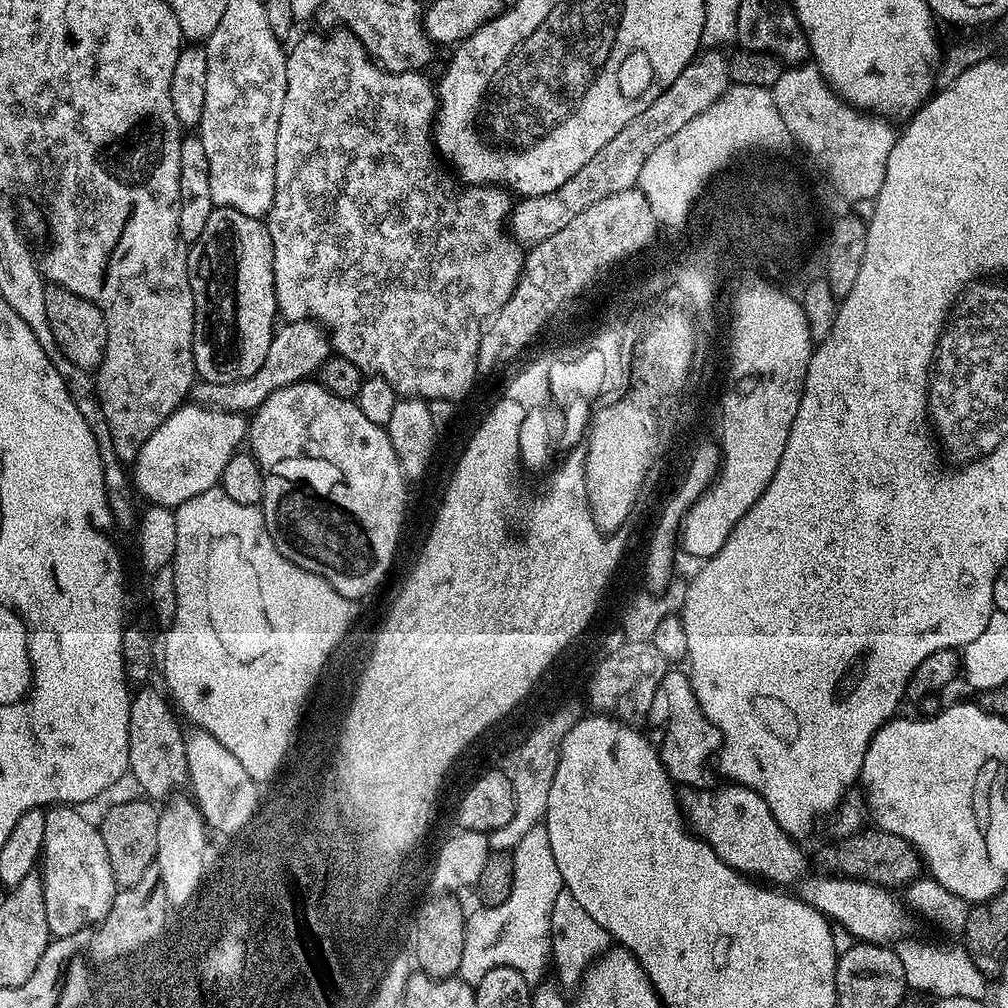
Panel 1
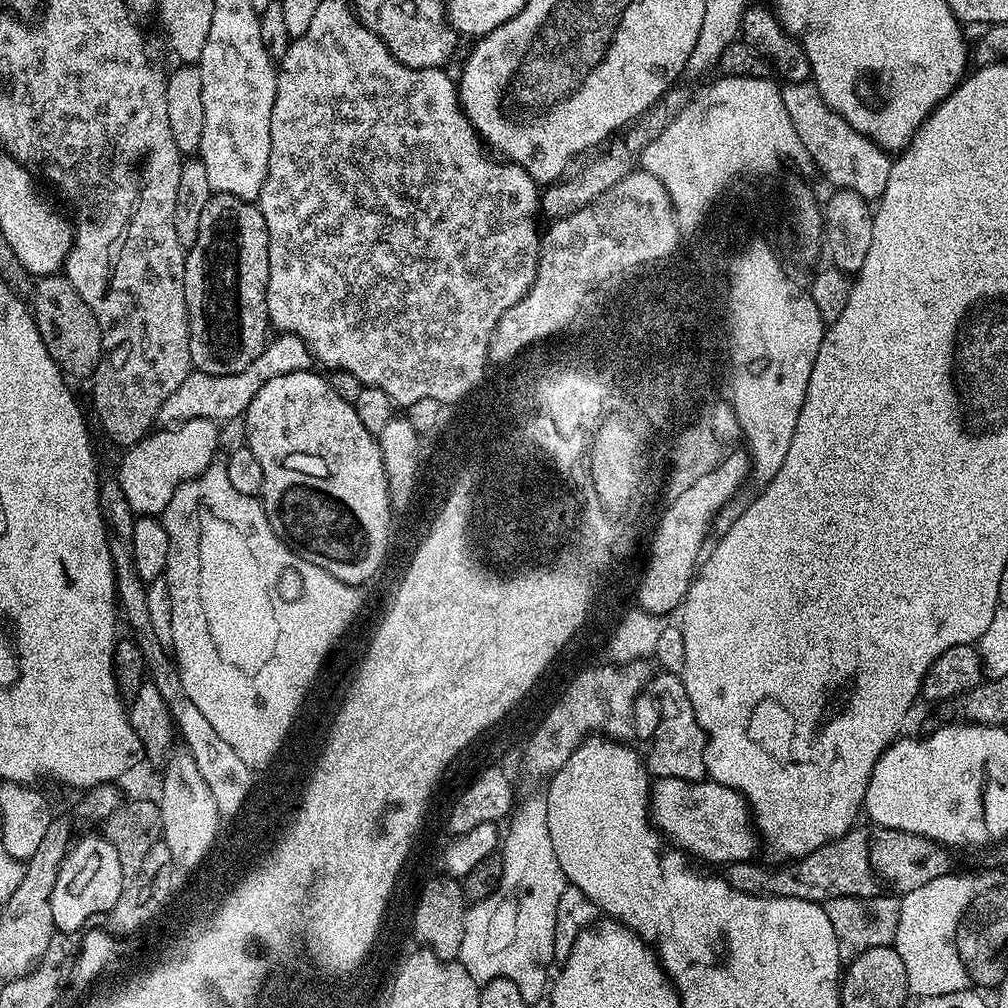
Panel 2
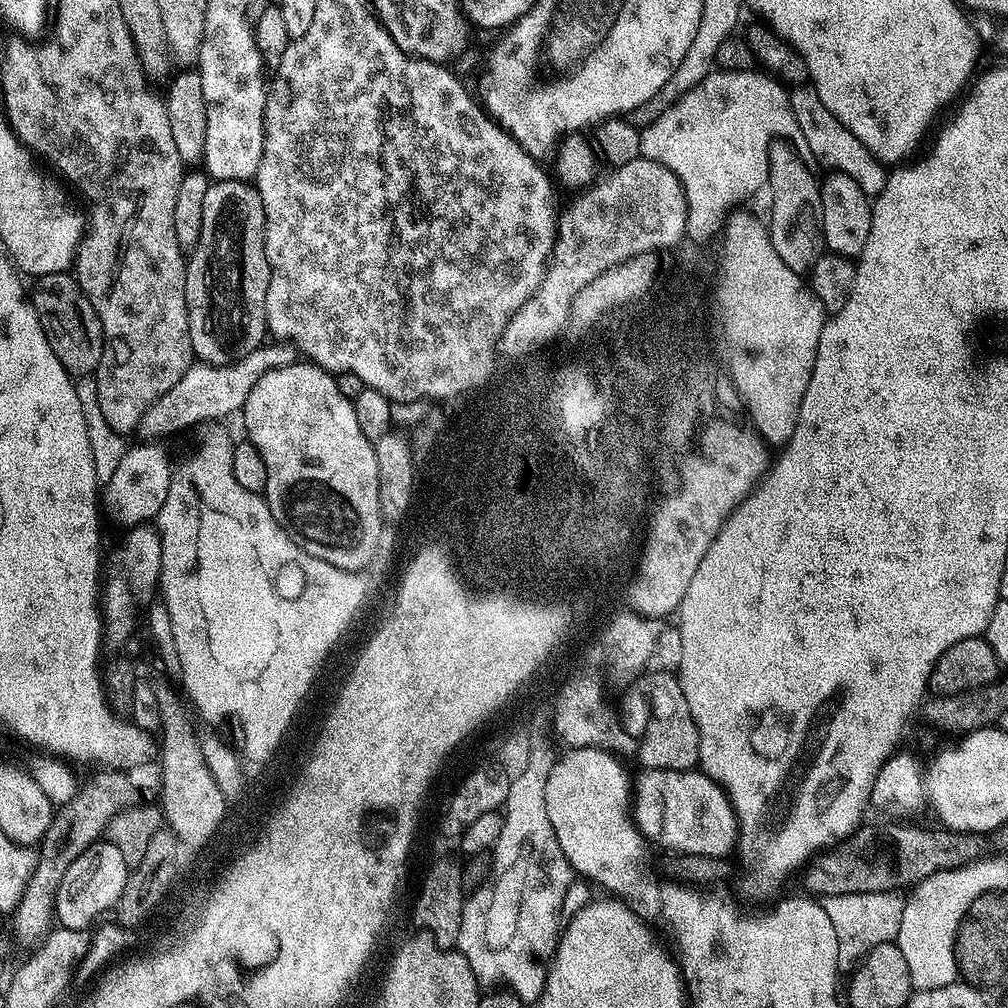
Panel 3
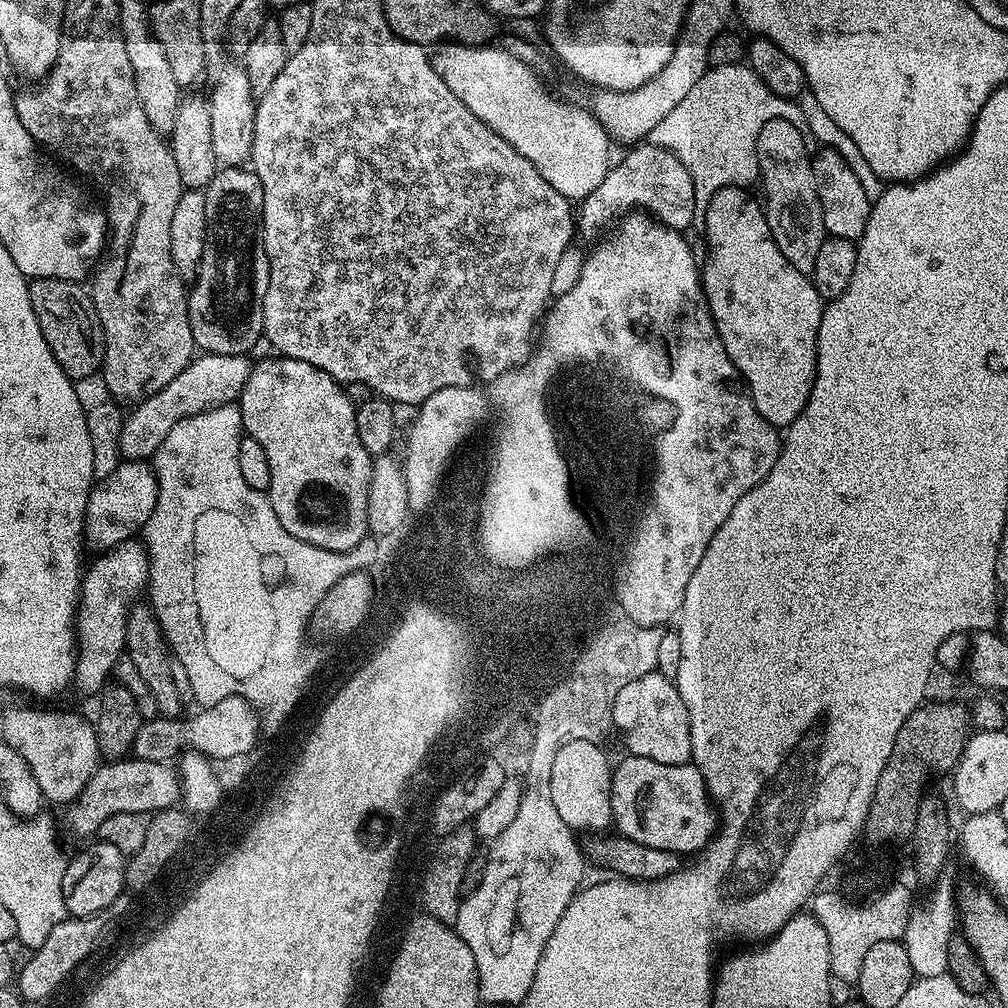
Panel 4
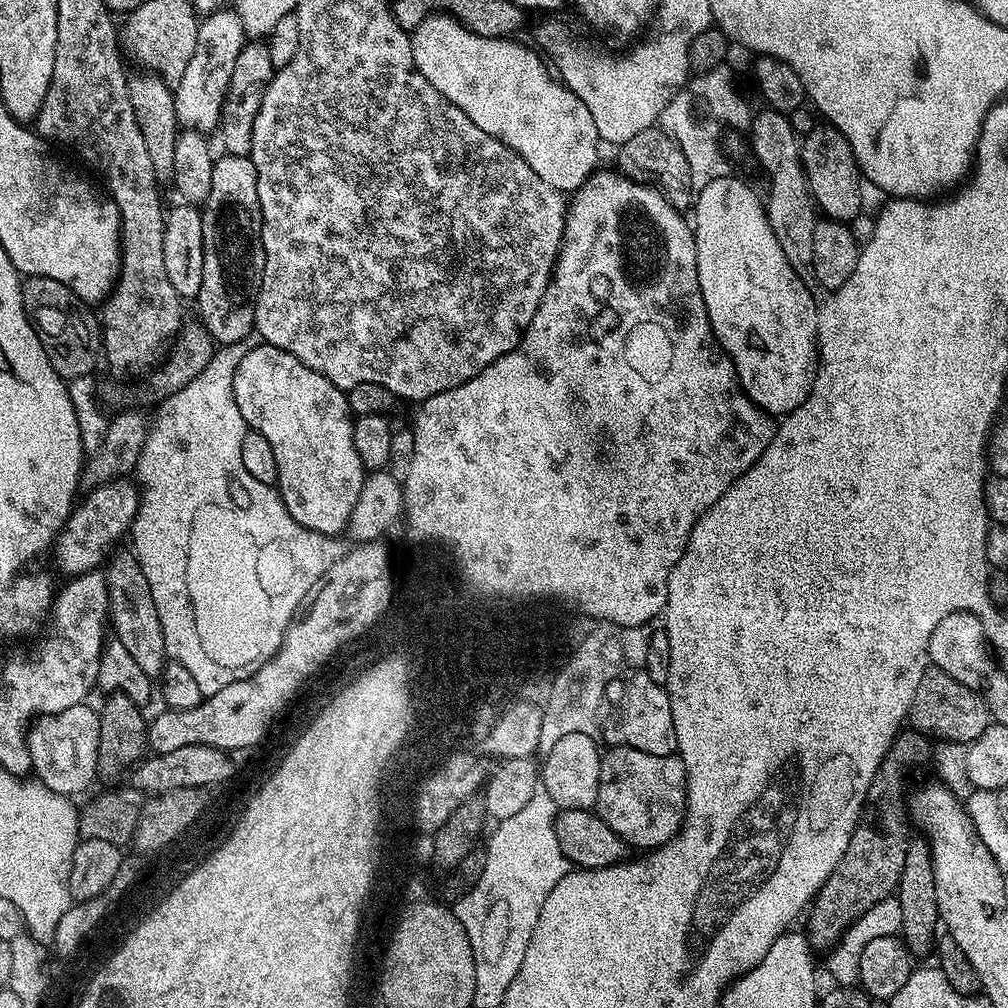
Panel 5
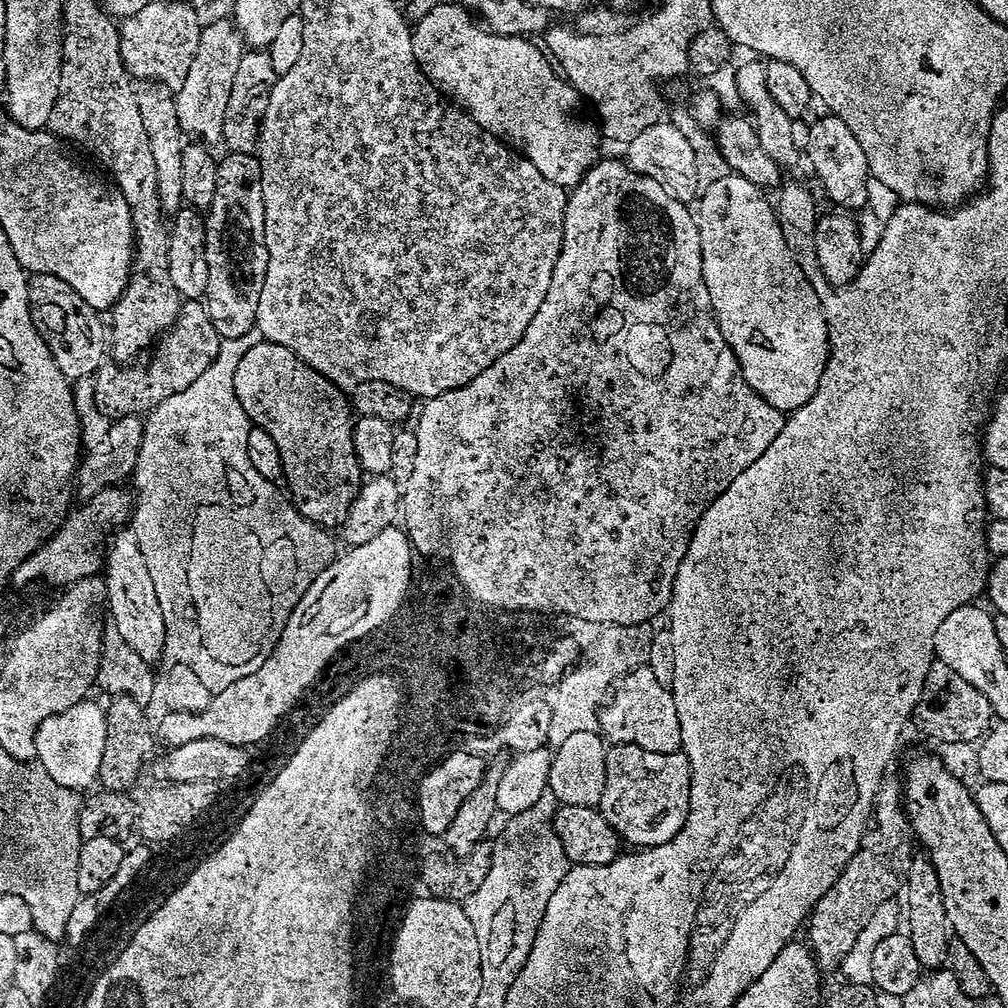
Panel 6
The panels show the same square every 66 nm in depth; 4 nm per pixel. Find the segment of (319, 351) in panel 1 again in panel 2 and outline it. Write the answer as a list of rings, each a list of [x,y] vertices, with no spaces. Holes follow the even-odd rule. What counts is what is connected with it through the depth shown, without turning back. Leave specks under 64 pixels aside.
[[[287,334],[277,335],[275,338],[277,340],[267,341],[264,351],[258,358],[254,358],[254,362],[250,362],[250,366],[234,374],[208,374],[193,370],[186,382],[182,382],[182,386],[178,386],[178,390],[174,390],[174,394],[170,394],[166,402],[162,402],[156,420],[164,426],[184,424],[188,420],[239,421],[247,412],[254,394],[258,394],[258,390],[262,390],[262,386],[266,386],[270,378],[278,378],[278,374],[303,372],[313,367],[312,351],[304,345],[302,338]]]

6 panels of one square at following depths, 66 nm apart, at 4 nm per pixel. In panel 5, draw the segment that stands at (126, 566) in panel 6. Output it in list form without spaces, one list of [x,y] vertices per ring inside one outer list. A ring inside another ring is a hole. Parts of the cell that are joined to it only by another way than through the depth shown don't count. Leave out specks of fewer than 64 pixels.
[[[130,564],[120,570],[109,571],[109,601],[110,601],[110,628],[115,639],[126,646],[126,651],[134,657],[134,662],[145,674],[153,678],[164,675],[164,667],[170,657],[166,650],[166,642],[162,634],[162,622],[158,618],[158,606],[154,606],[153,595],[150,594],[149,584],[139,565]]]

